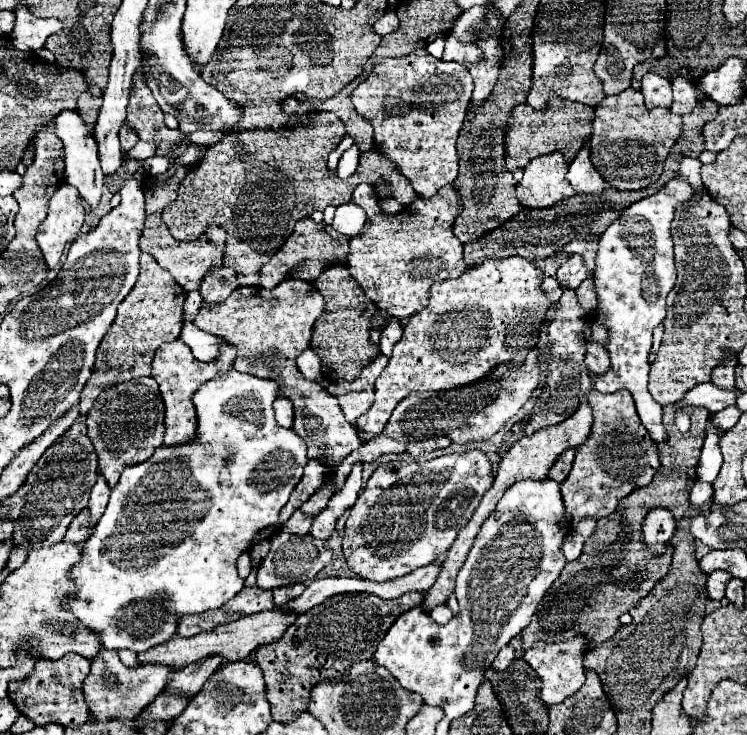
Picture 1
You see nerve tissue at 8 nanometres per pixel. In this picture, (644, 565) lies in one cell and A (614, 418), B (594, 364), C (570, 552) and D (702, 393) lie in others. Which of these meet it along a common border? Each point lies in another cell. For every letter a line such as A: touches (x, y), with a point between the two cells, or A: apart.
A: touches (640, 485)
B: apart
C: touches (579, 554)
D: touches (702, 407)

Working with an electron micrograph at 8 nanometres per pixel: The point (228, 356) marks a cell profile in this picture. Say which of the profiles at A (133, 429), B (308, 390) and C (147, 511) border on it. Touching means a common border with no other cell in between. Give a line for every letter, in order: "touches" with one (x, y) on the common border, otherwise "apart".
A: touches (163, 405)
B: touches (232, 346)
C: touches (196, 409)

